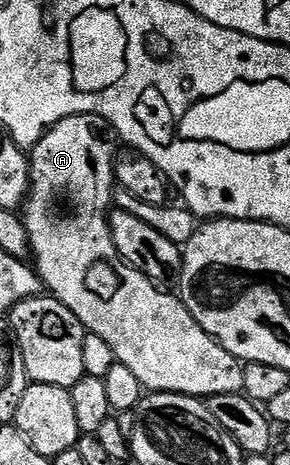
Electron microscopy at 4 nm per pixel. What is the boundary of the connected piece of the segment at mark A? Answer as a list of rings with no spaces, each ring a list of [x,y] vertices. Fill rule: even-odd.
[[[68,116],[60,120],[55,127],[48,129],[45,137],[33,145],[31,149],[31,155],[29,156],[29,195],[25,197],[23,219],[27,226],[29,241],[33,247],[32,259],[37,260],[35,271],[41,277],[42,285],[48,289],[56,300],[61,300],[63,306],[67,306],[71,310],[71,314],[75,314],[75,318],[79,318],[79,322],[85,328],[86,333],[103,338],[103,342],[107,342],[107,346],[111,346],[111,350],[117,355],[117,363],[127,366],[127,369],[135,374],[135,377],[141,383],[142,389],[148,390],[150,393],[177,392],[181,396],[195,396],[198,398],[240,393],[243,389],[242,361],[236,360],[230,352],[223,350],[223,346],[219,346],[217,340],[211,339],[203,330],[203,326],[199,326],[199,322],[195,322],[195,318],[191,318],[191,314],[176,295],[158,288],[143,274],[139,274],[139,270],[129,267],[125,263],[125,259],[118,254],[117,247],[113,244],[113,231],[109,228],[109,214],[114,207],[113,162],[115,151],[113,152],[111,145],[104,144],[97,137],[101,132],[100,127],[102,128],[102,125],[92,116]]]

